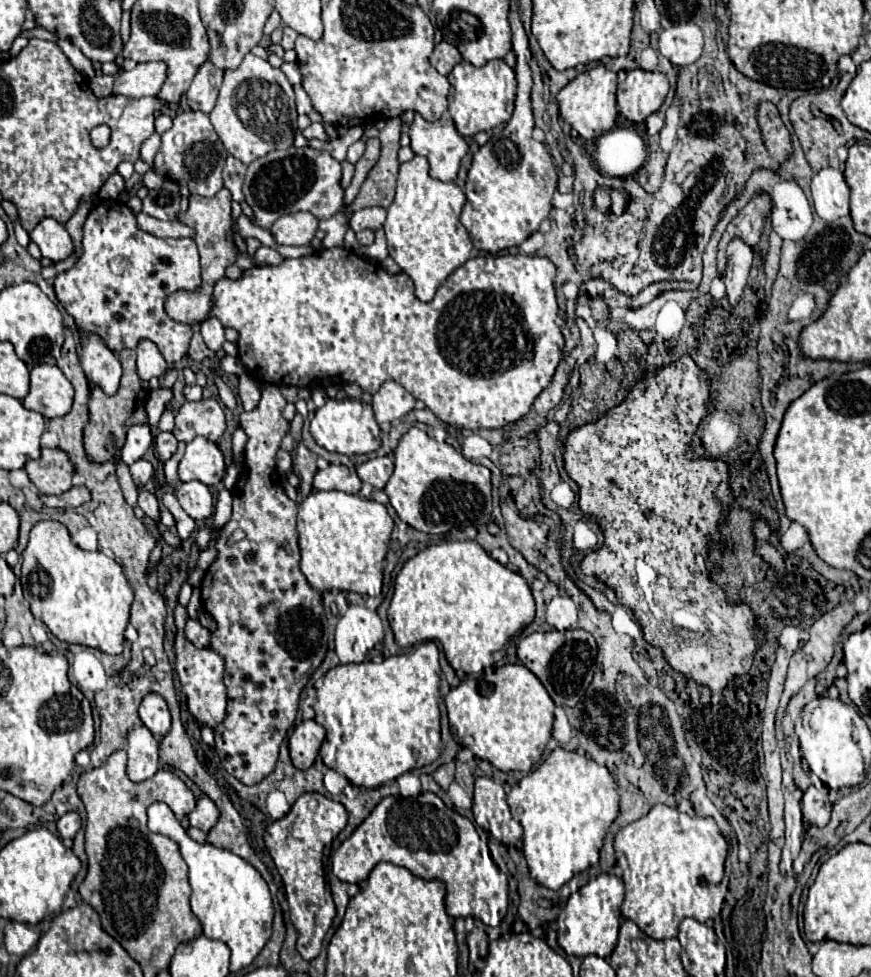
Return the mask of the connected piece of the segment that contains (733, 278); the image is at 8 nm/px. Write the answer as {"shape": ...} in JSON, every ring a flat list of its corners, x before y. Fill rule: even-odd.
{"shape":[[734,238,728,244,726,256,728,256,728,266,724,272,726,292,728,292,730,304,736,304,746,286,748,270,752,264,752,248,746,242,740,242,740,238]]}

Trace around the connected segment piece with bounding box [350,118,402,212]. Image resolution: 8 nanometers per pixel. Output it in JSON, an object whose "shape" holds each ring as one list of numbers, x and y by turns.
{"shape":[[388,118,386,126,380,130,382,154,376,166,368,172,368,178,362,182,360,194,350,204,350,212,368,206,388,208,394,200,394,186,398,176,398,140,400,140,400,118]]}

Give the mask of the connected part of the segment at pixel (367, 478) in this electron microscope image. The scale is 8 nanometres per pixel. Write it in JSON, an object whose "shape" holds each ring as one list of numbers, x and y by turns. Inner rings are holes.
{"shape":[[388,456,366,460,356,468,360,480,372,484,374,488,384,488,388,478,392,476,392,470,394,470,394,462]]}

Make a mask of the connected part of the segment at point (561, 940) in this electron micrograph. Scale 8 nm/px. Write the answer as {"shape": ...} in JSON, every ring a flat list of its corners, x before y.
{"shape":[[598,874,576,894,570,896,558,917,558,944,568,956,584,958,588,954,608,958,618,942,620,904,624,900,624,884,612,874]]}

